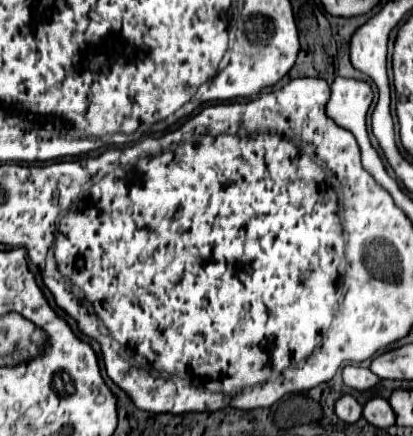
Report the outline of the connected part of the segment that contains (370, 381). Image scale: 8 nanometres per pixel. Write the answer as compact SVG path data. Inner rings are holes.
M345 366L345 368L343 368L343 382L345 382L349 388L353 388L353 390L363 392L363 390L373 388L373 386L379 382L379 378L377 378L369 368Z

